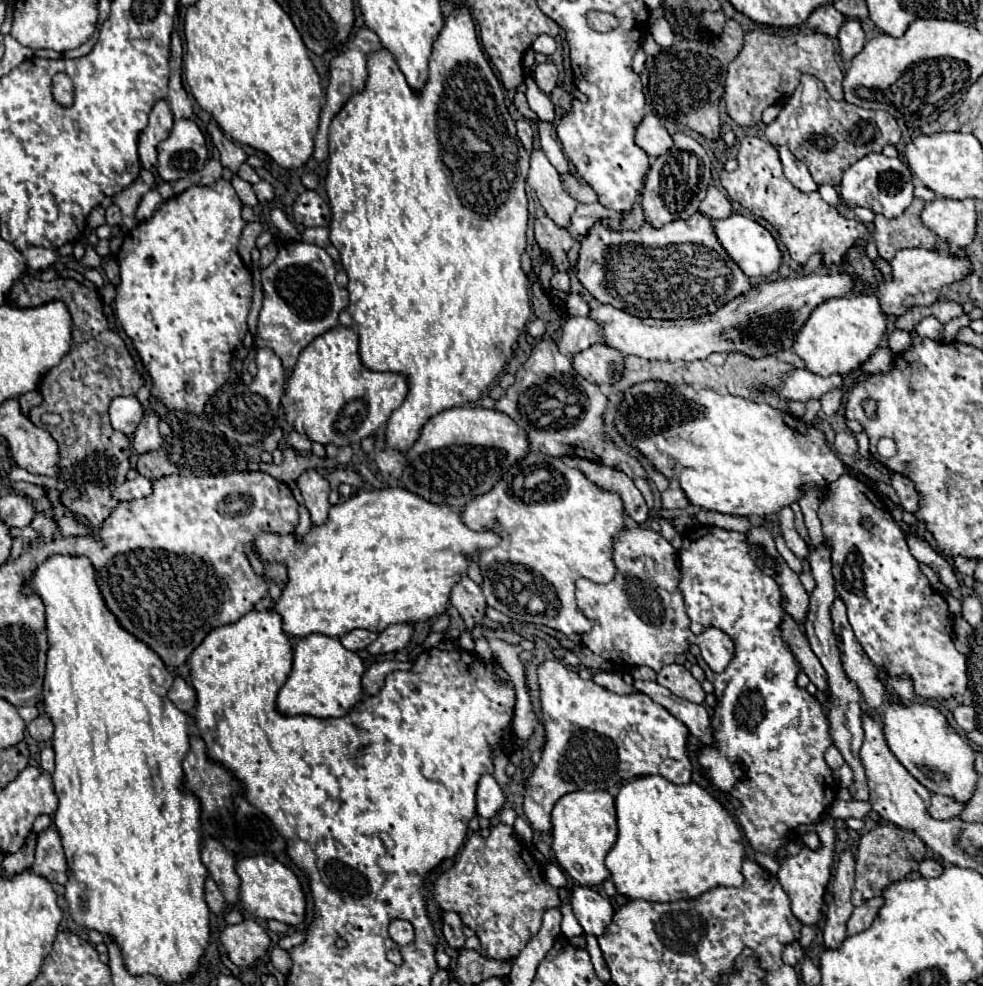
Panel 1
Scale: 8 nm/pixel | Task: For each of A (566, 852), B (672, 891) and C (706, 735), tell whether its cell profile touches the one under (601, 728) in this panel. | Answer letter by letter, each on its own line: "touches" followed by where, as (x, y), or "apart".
A: touches (564, 795)
B: touches (658, 775)
C: touches (666, 709)

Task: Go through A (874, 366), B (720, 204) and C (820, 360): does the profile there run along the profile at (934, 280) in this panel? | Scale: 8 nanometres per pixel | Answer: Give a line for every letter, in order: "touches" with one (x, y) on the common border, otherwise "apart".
A: apart
B: apart
C: touches (880, 302)

